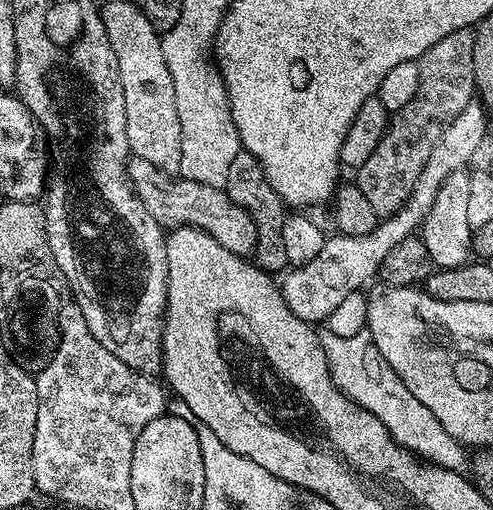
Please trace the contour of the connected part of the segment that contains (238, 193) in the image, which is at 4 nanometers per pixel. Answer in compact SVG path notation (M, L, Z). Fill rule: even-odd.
M243 150L236 154L232 167L228 169L225 192L236 206L242 207L254 219L255 228L259 233L252 256L258 267L265 268L271 274L278 274L278 271L281 273L287 267L282 227L288 215L288 208L278 197L276 190L272 190L260 162L251 152Z

